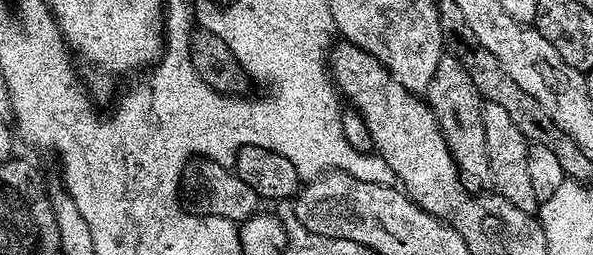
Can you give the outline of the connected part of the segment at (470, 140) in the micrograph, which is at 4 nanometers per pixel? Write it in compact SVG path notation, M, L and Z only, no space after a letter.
M443 54L438 61L438 69L430 81L426 92L426 102L432 108L440 131L446 136L446 145L456 162L460 178L472 189L484 189L492 182L492 170L488 160L486 129L484 128L485 100L480 98L470 73L450 54Z

